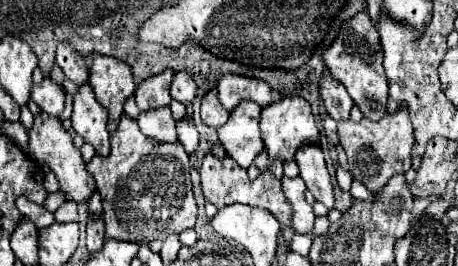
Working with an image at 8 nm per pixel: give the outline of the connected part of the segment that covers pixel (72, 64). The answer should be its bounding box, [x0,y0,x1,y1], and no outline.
[56,44,88,86]

